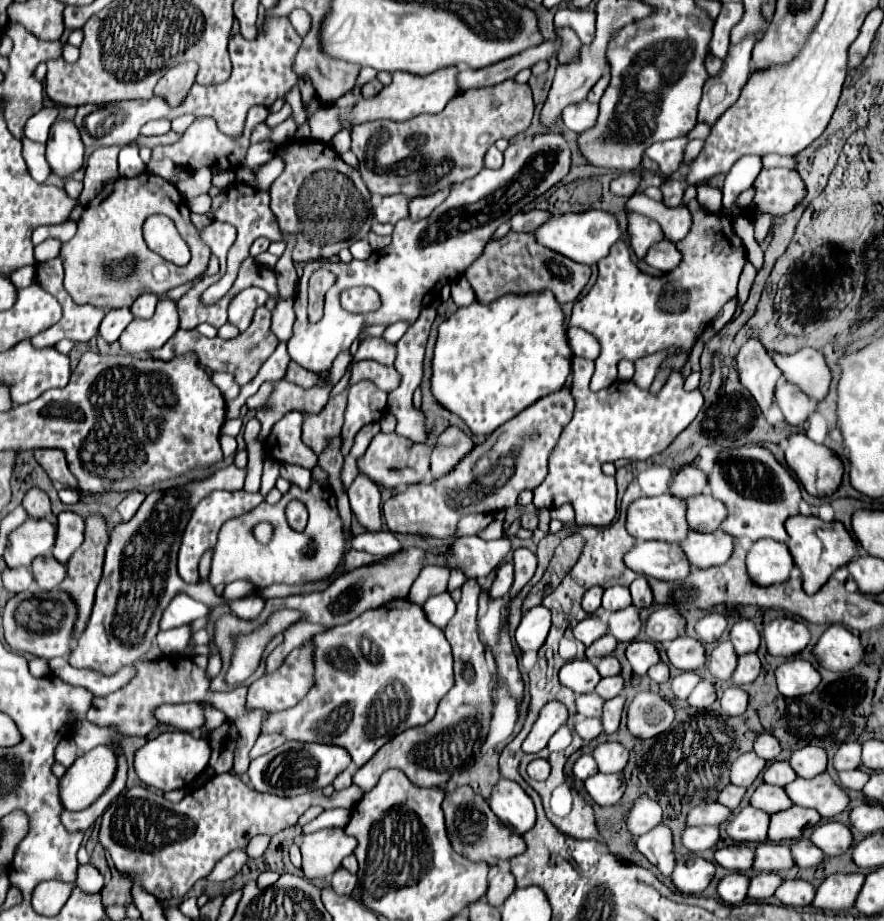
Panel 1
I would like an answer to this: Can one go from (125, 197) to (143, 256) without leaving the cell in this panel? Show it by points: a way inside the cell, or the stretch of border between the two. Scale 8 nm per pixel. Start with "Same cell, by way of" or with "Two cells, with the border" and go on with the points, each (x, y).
Same cell, by way of (125, 229)

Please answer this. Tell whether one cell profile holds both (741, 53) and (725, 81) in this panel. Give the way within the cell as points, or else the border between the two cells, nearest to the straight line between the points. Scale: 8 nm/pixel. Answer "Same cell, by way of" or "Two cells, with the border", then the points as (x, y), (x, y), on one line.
Same cell, by way of (735, 67)

